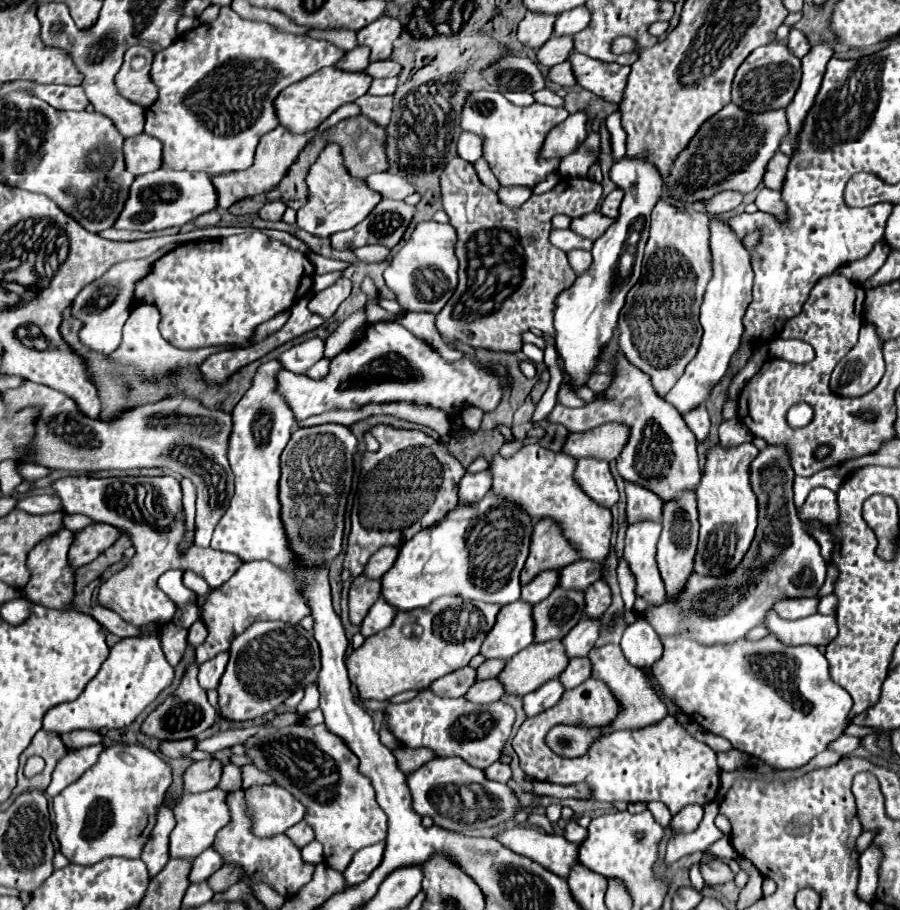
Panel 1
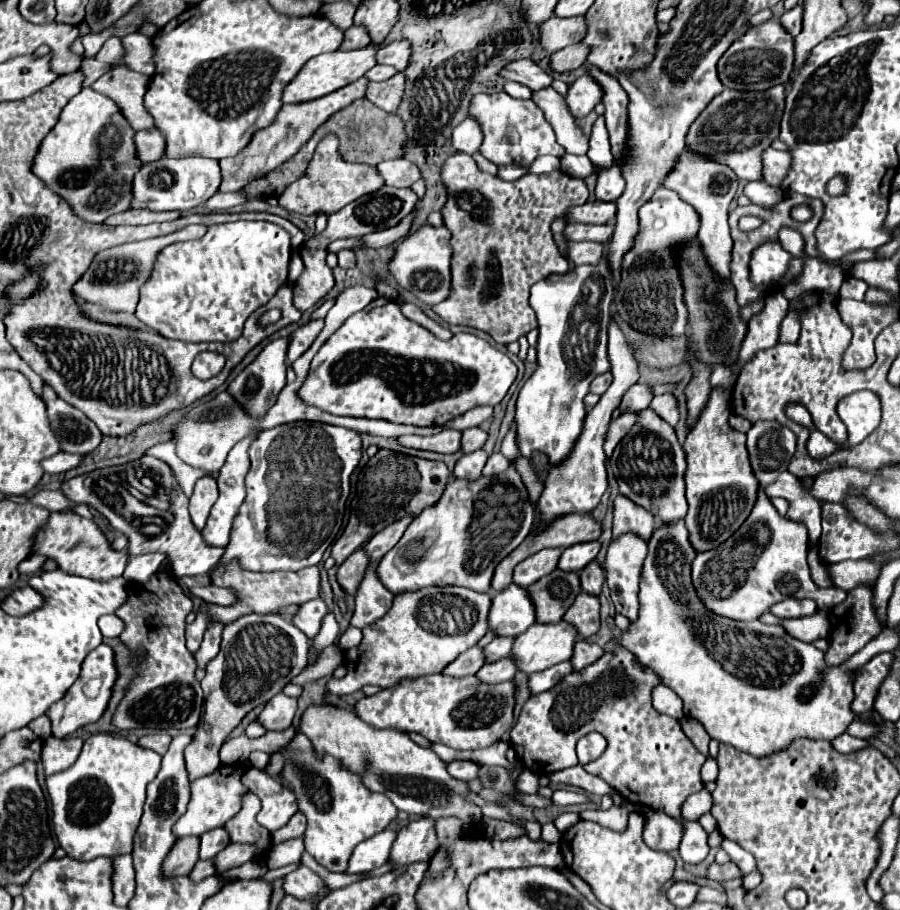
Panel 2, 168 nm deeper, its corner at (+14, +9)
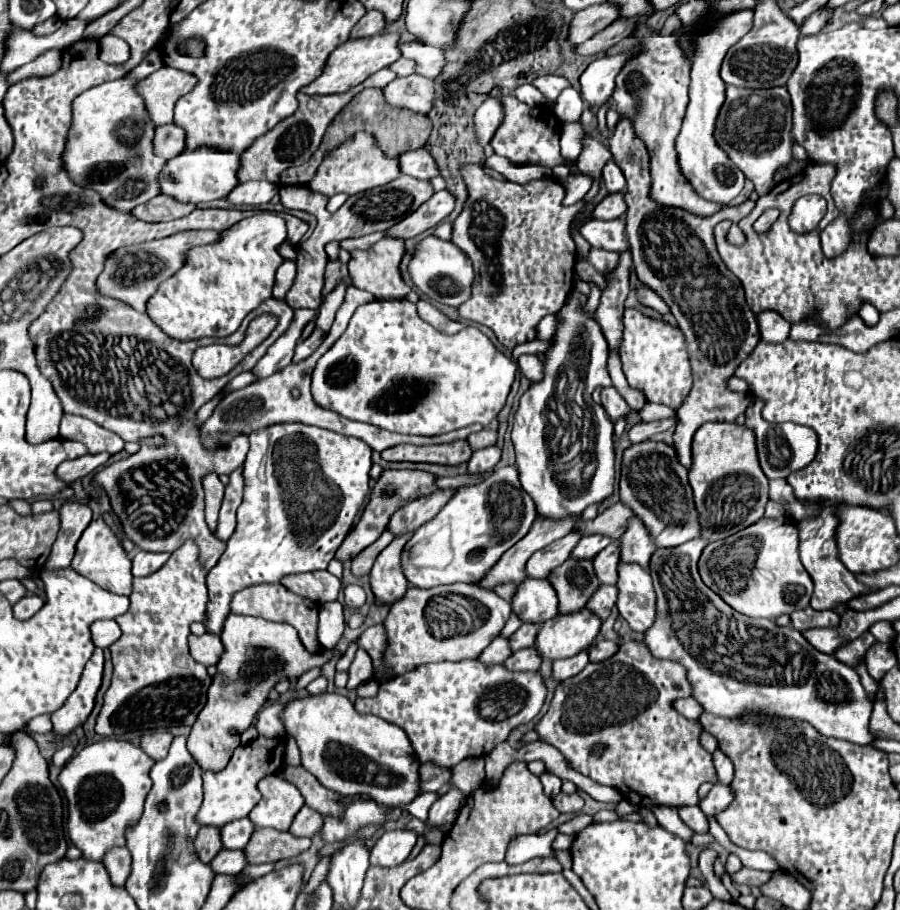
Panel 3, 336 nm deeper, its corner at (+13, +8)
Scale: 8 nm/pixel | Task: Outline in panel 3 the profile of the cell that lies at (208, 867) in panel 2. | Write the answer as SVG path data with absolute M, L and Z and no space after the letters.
M221 849L219 855L215 855L211 859L211 869L213 873L225 873L225 875L235 875L239 871L243 871L243 867L247 865L245 863L245 857L243 857L243 851L229 851L229 849Z

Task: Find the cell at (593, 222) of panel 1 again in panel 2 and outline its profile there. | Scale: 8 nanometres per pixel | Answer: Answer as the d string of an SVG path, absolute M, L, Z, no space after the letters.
M586 202L584 206L570 208L566 214L568 222L584 222L584 224L608 224L616 216L616 204L614 202Z

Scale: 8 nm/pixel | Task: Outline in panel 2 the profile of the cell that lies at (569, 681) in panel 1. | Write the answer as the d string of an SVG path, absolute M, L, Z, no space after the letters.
M578 640L576 646L574 646L574 656L570 658L570 662L574 664L574 670L582 670L602 656L604 656L602 646L594 644L594 642L588 642L588 640Z

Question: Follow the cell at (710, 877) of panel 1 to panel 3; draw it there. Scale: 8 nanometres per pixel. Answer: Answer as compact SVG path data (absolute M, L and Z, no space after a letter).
M739 869L737 873L731 875L733 883L741 883L741 885L749 885L749 887L759 887L763 885L767 879L771 877L771 873L765 873L765 871L755 871L755 869Z

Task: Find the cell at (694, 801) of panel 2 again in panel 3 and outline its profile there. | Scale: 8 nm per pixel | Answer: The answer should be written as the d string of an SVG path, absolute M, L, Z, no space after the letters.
M713 785L713 789L707 793L707 797L699 801L699 807L701 807L701 811L705 815L717 815L731 801L733 801L733 793L731 793L729 787L725 787L725 785Z

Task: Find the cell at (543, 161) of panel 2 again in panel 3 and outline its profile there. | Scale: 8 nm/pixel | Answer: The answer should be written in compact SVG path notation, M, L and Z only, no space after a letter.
M565 123L561 127L561 153L563 153L563 159L573 161L573 159L579 157L581 133L585 133L585 131L579 123Z

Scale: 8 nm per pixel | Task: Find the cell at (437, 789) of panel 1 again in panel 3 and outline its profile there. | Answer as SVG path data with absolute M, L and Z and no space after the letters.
M321 693L303 699L295 699L287 703L283 711L285 729L295 737L301 751L301 765L313 773L327 789L337 791L341 795L369 795L373 801L381 805L409 805L419 793L419 759L411 749L411 741L405 737L403 729L383 721L375 715L361 715L353 707L353 703L337 693Z

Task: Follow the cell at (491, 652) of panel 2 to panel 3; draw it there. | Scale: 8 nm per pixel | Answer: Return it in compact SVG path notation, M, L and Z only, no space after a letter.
M523 623L523 625L509 637L509 647L511 647L511 651L519 651L519 649L525 649L525 647L531 647L533 641L535 641L537 629L539 629L539 625Z

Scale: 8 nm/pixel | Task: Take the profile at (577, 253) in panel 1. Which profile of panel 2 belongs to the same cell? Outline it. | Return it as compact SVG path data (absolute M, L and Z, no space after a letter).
M568 242L572 264L598 264L604 258L604 246L594 242Z

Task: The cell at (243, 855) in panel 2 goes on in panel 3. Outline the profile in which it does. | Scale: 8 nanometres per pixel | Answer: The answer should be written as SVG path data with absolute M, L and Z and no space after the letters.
M257 829L251 835L251 841L245 845L243 853L247 863L273 863L281 859L289 859L307 851L311 839L293 837L291 833L281 833L275 829Z

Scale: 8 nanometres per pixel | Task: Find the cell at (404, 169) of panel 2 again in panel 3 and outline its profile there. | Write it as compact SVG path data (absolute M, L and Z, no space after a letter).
M415 149L415 151L407 151L399 157L399 169L405 175L411 175L419 181L429 181L435 175L439 175L433 157L425 151L425 149Z

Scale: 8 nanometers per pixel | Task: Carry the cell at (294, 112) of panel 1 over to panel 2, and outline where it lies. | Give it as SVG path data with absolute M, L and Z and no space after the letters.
M368 44L360 50L336 50L336 52L328 52L328 54L320 54L312 60L308 60L308 64L302 68L302 72L292 80L290 86L284 88L284 104L298 104L298 102L308 102L308 100L316 100L324 94L330 94L342 86L348 86L350 82L362 78L372 66L376 66L376 50L378 46Z

